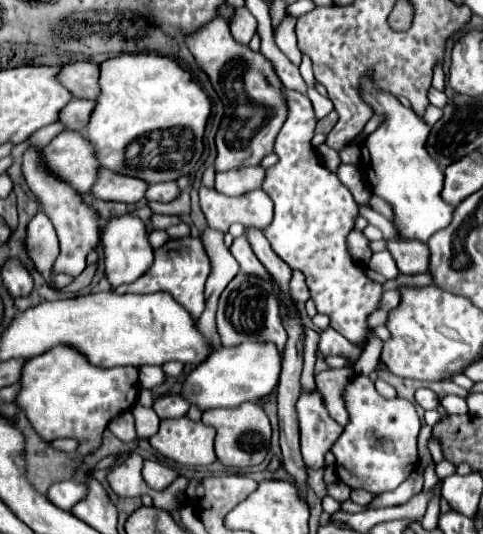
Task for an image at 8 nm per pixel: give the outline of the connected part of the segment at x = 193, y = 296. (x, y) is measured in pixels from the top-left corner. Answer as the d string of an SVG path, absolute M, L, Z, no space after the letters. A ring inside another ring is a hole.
M185 236L183 240L175 240L165 244L163 248L157 248L151 268L127 288L117 288L115 292L169 292L181 306L185 306L185 310L193 318L199 318L205 308L205 280L209 276L209 268L209 258L201 246L201 240L197 236Z

